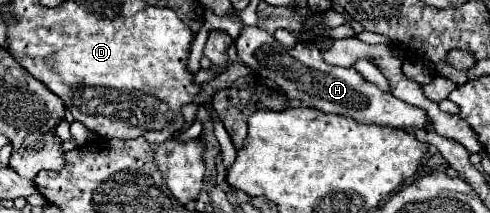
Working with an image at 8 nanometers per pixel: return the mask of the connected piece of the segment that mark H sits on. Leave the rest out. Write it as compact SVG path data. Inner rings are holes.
M242 27L238 39L234 41L238 49L238 59L250 67L254 73L272 79L288 99L298 99L306 107L314 107L322 113L346 115L358 123L392 125L400 129L422 129L428 125L426 111L412 107L392 93L380 91L374 83L366 81L354 67L334 67L322 59L322 53L314 43L296 43L294 47L282 47L270 33L260 27Z

